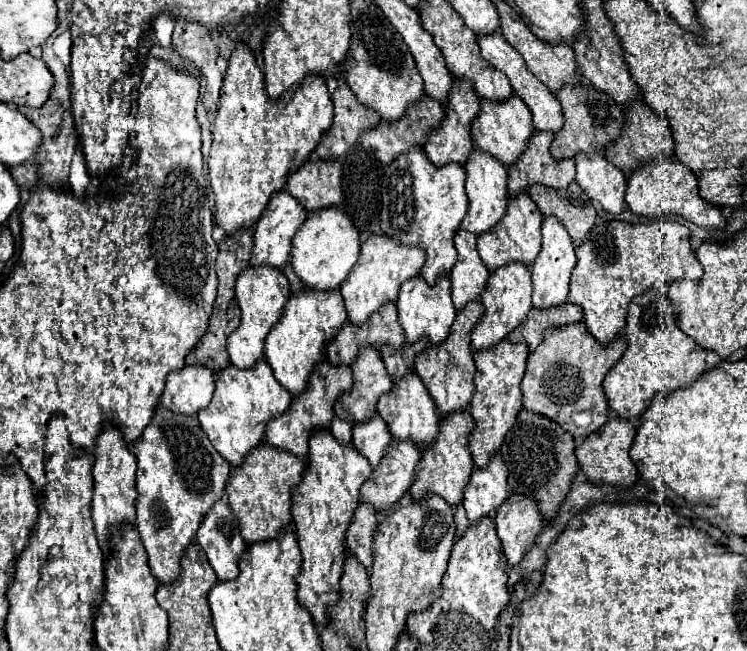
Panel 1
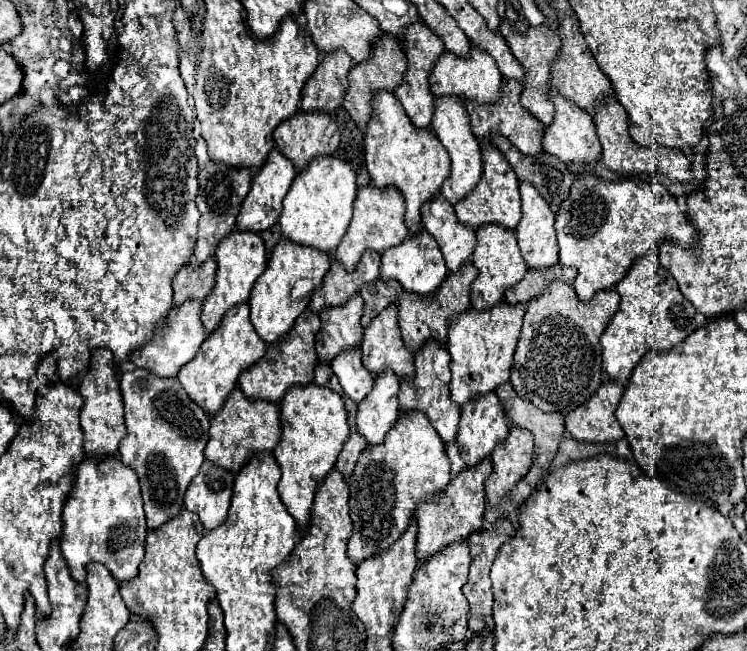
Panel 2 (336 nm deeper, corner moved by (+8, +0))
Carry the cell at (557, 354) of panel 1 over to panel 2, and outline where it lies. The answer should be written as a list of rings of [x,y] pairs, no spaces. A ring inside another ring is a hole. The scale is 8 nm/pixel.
[[[552,281],[538,297],[528,301],[528,309],[522,323],[522,333],[518,337],[514,363],[512,363],[512,385],[516,393],[522,393],[530,403],[542,411],[570,413],[576,405],[588,401],[602,383],[602,359],[600,359],[600,335],[604,333],[610,317],[618,309],[620,295],[614,289],[604,289],[596,293],[590,301],[580,301],[574,287],[564,281]]]

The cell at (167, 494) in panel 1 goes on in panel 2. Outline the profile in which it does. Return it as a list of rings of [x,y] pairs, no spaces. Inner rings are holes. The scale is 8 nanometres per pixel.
[[[146,369],[122,373],[120,389],[126,409],[126,435],[118,453],[122,463],[138,475],[148,529],[156,529],[184,507],[184,491],[204,461],[210,417],[188,397],[178,379],[156,377]]]

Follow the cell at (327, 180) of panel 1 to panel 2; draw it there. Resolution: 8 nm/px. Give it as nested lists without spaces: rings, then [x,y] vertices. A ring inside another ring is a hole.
[[[298,111],[296,115],[292,115],[290,119],[282,121],[276,131],[274,131],[274,141],[276,147],[294,163],[296,169],[304,169],[310,159],[314,159],[316,155],[330,155],[338,149],[340,143],[340,129],[334,121],[332,115],[328,113],[308,113],[308,111]]]

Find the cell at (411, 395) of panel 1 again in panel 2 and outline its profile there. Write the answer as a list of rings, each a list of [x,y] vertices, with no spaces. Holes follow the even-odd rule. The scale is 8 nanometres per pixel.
[[[390,303],[364,329],[362,361],[372,375],[392,369],[396,375],[414,375],[414,353],[406,349],[398,327],[398,305]]]

